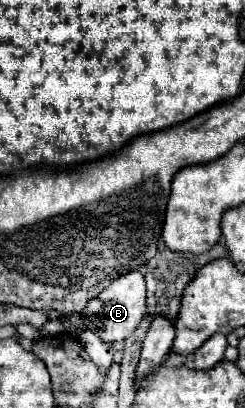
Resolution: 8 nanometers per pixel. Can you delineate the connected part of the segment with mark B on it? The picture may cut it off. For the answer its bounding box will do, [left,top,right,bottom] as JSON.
[84,270,146,342]

